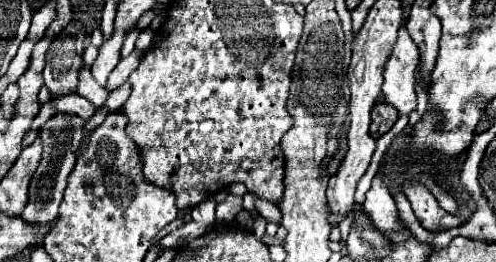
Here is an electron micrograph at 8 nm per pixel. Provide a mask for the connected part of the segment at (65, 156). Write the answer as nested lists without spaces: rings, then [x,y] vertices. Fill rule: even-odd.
[[[58,112],[54,118],[48,120],[48,124],[42,126],[42,142],[44,142],[44,152],[40,166],[36,168],[36,174],[30,182],[30,192],[28,192],[28,204],[22,212],[22,218],[26,222],[54,222],[58,216],[58,206],[66,188],[68,174],[72,172],[76,158],[74,152],[80,146],[82,140],[82,128],[84,120],[74,114],[62,114]]]

